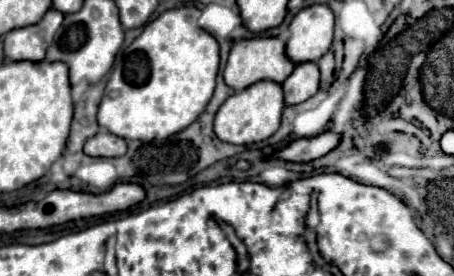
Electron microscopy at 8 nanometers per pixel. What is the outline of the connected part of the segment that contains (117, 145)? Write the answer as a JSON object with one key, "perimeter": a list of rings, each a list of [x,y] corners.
{"perimeter":[[[100,130],[84,144],[84,154],[98,158],[118,158],[126,154],[126,140]]]}

